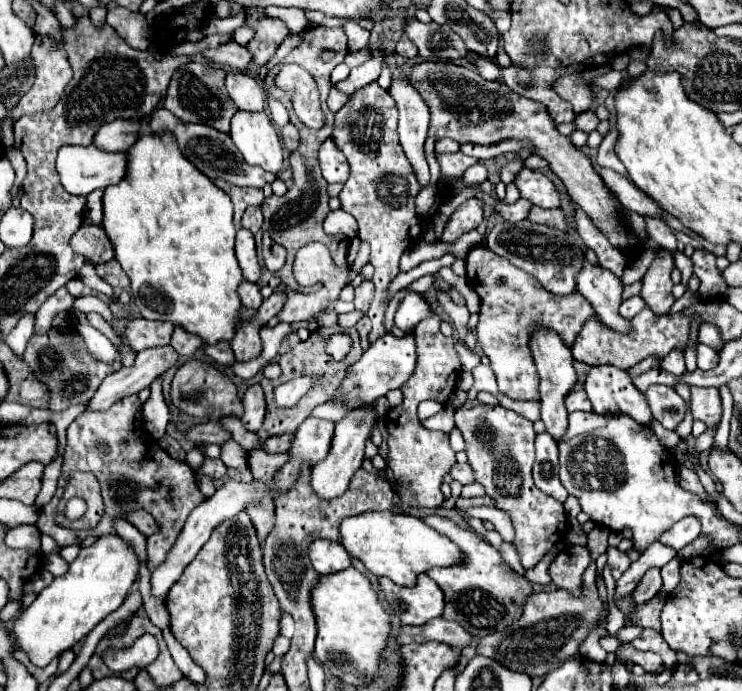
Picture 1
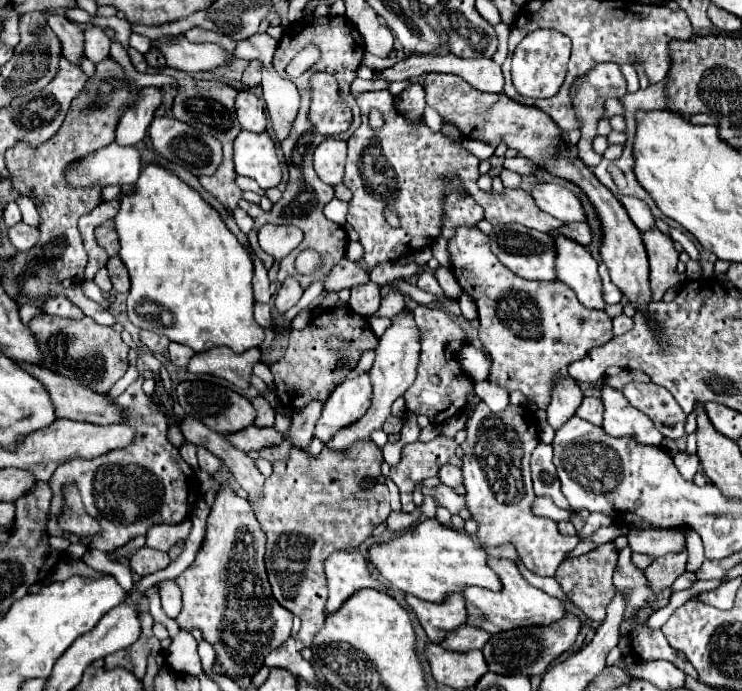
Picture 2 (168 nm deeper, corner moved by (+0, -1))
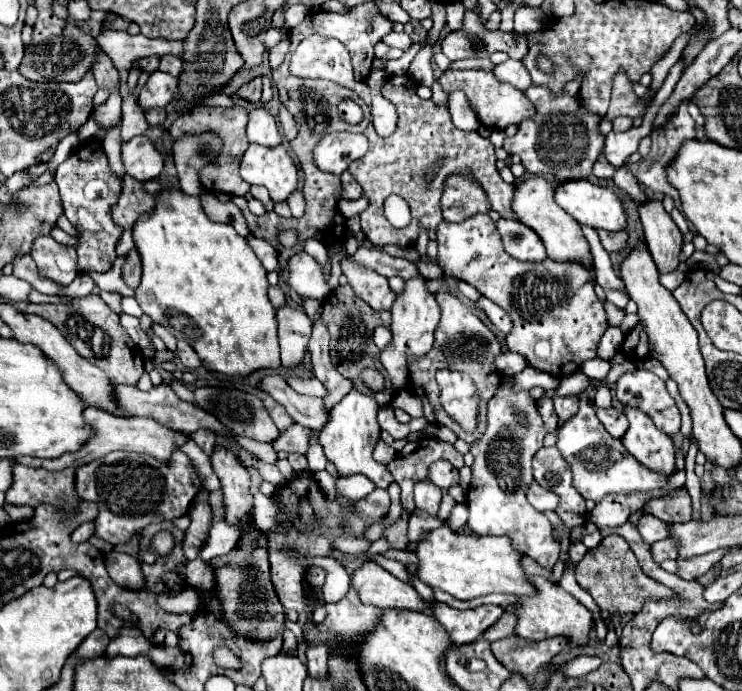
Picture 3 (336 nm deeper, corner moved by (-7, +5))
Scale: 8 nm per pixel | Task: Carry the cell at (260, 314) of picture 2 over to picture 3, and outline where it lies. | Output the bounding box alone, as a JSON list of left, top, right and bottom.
[276,307,312,369]

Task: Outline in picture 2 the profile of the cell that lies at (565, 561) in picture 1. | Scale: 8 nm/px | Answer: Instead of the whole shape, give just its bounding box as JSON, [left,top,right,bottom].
[555,543,617,623]

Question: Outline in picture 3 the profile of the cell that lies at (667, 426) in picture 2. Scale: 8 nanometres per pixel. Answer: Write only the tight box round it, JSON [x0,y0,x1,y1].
[616,369,680,435]

